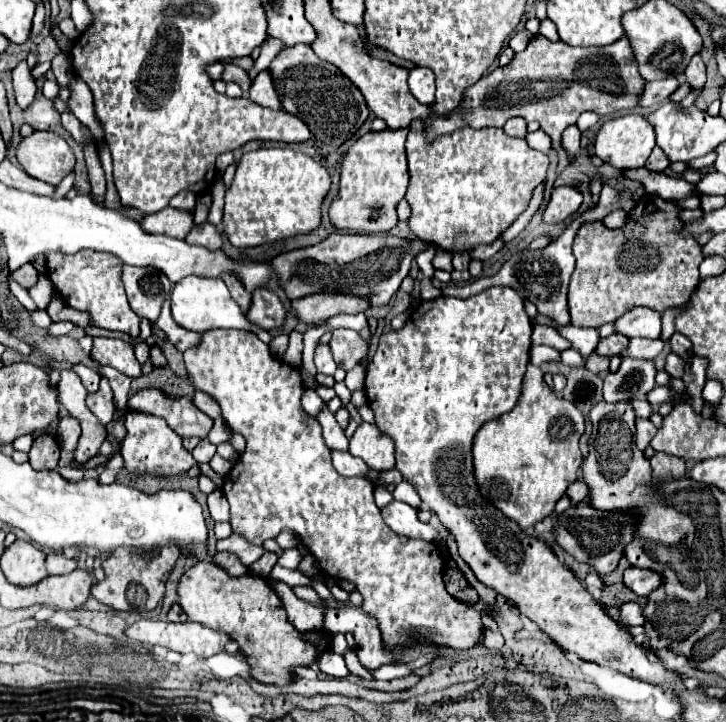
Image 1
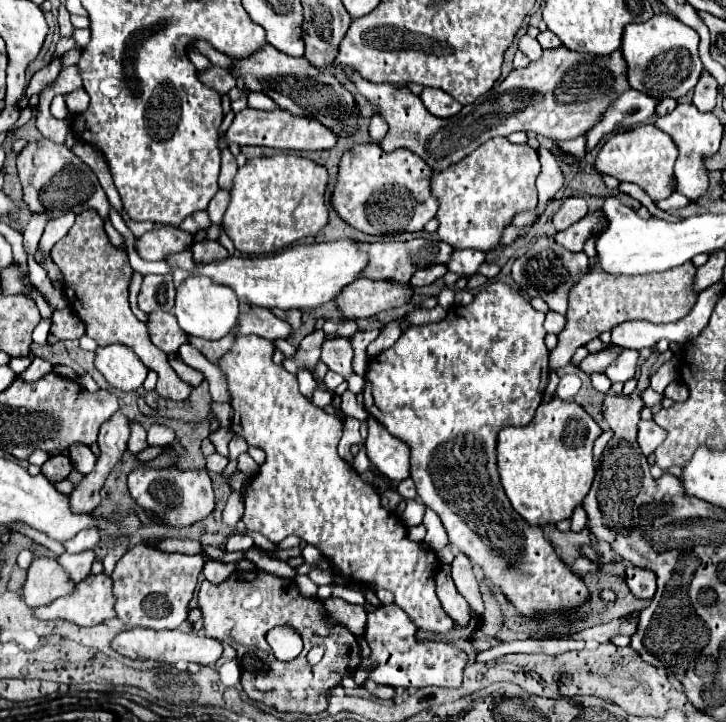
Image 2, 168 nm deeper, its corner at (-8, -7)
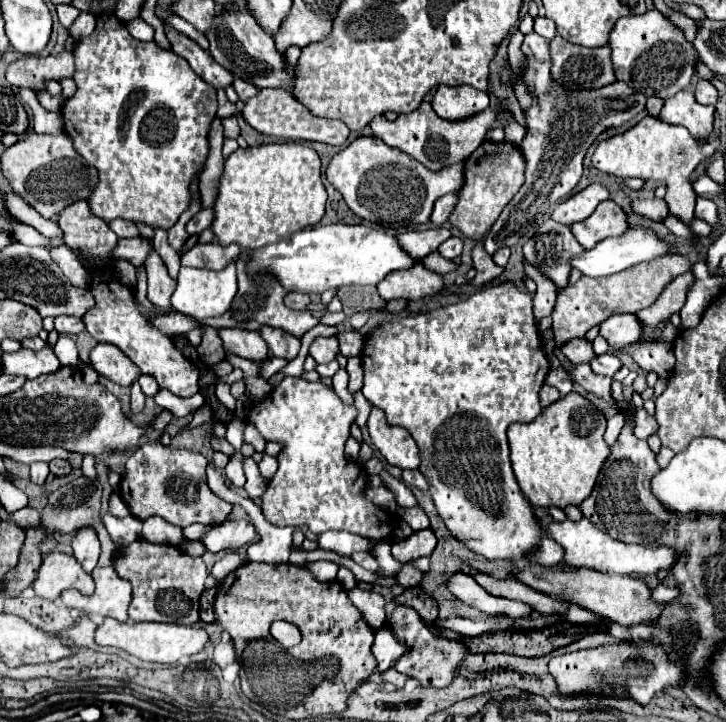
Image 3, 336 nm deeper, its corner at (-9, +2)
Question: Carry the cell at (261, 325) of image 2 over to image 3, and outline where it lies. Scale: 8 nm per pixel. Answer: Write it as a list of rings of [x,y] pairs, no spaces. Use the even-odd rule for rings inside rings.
[[[260,328],[260,336],[266,340],[272,356],[292,360],[300,350],[300,338],[290,336],[288,332],[282,332],[278,328]]]

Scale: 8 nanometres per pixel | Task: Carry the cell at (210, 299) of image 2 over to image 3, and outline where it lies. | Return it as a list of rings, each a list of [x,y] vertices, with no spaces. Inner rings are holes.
[[[234,258],[224,270],[206,270],[206,268],[180,268],[178,272],[178,286],[172,294],[172,308],[182,314],[194,316],[196,320],[218,318],[230,310],[230,304],[236,296],[236,262]]]

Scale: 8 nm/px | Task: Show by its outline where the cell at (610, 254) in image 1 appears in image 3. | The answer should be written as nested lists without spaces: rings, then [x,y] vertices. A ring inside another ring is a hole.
[[[672,254],[672,256],[656,258],[652,262],[636,264],[636,268],[628,268],[624,272],[618,272],[614,276],[606,276],[606,278],[582,276],[576,284],[562,288],[558,292],[556,308],[552,312],[552,318],[554,318],[554,324],[552,324],[554,352],[560,352],[562,344],[566,344],[574,338],[584,338],[584,334],[592,326],[602,324],[612,314],[620,314],[620,312],[632,312],[634,314],[638,310],[648,308],[650,304],[654,304],[654,300],[658,300],[658,296],[662,294],[666,284],[670,284],[670,280],[674,280],[676,276],[680,276],[688,270],[690,270],[690,258],[682,256],[682,254]]]

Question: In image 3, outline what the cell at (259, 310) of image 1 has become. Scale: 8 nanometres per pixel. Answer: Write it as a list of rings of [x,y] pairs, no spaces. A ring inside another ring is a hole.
[[[288,294],[284,298],[284,304],[292,310],[306,310],[310,304],[310,298],[306,294]]]

